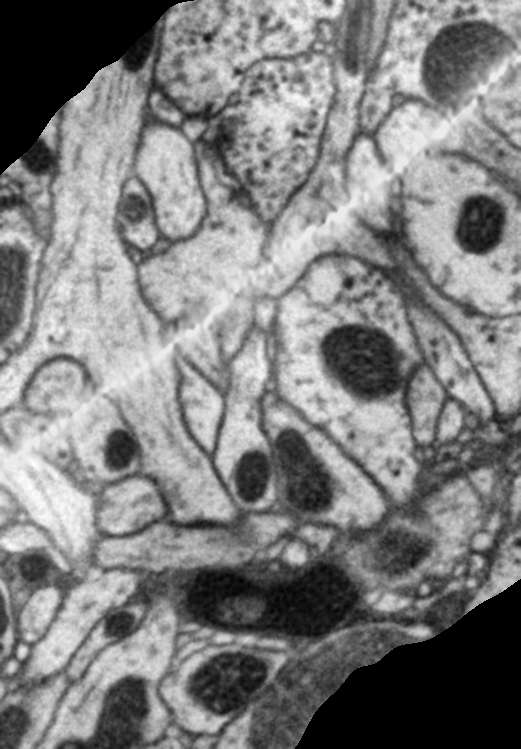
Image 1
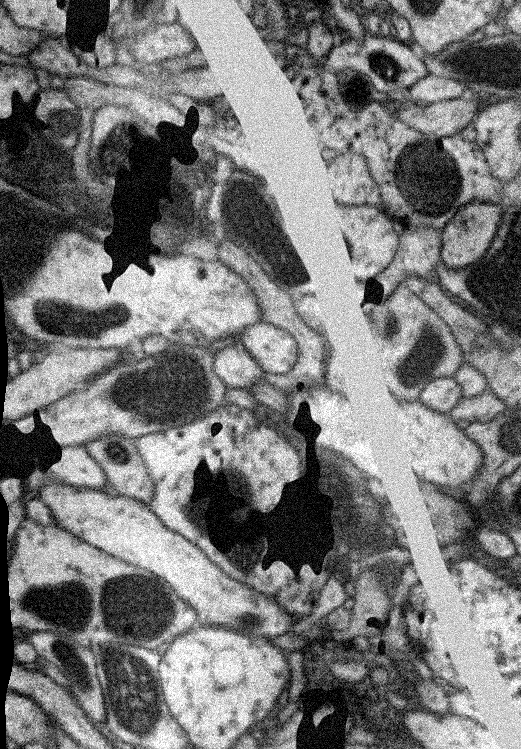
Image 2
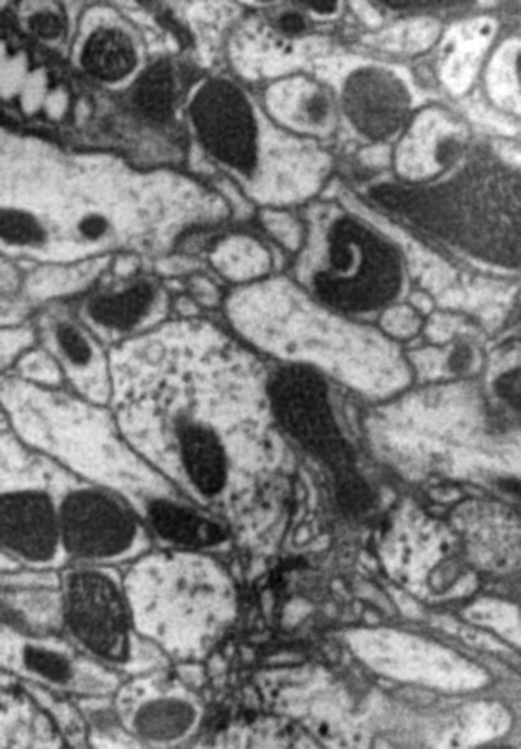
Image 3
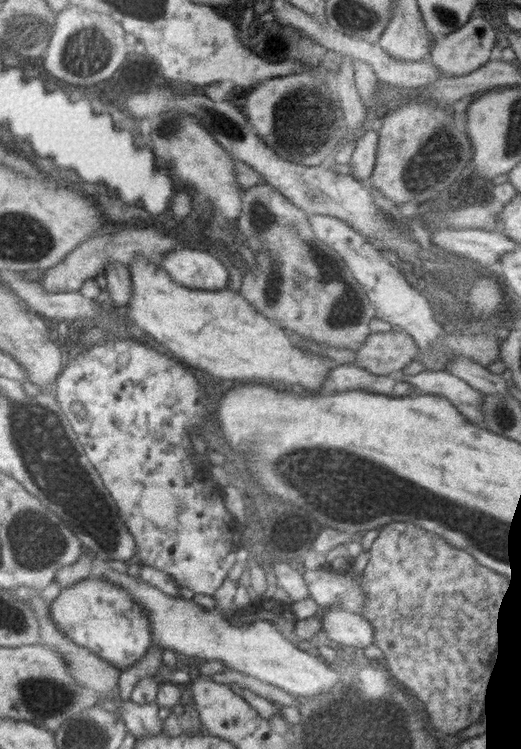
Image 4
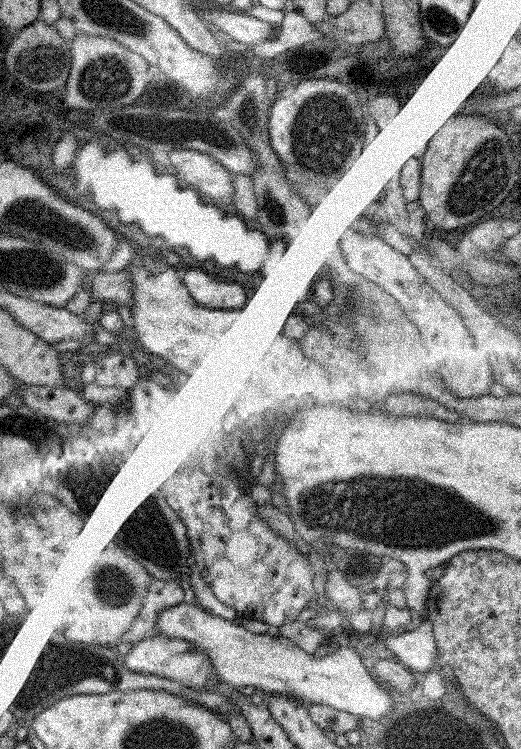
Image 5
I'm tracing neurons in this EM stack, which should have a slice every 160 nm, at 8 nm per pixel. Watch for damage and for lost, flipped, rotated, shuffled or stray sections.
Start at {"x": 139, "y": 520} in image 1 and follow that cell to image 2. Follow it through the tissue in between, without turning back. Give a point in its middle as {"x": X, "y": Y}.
{"x": 350, "y": 179}

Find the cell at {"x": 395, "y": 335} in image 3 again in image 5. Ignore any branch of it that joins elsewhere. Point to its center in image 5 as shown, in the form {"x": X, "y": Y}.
{"x": 469, "y": 371}

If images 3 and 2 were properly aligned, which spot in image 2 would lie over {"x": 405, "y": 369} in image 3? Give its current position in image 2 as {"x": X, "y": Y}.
{"x": 458, "y": 445}

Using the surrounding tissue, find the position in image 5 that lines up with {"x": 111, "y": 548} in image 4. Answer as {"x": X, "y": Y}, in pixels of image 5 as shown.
{"x": 192, "y": 591}

